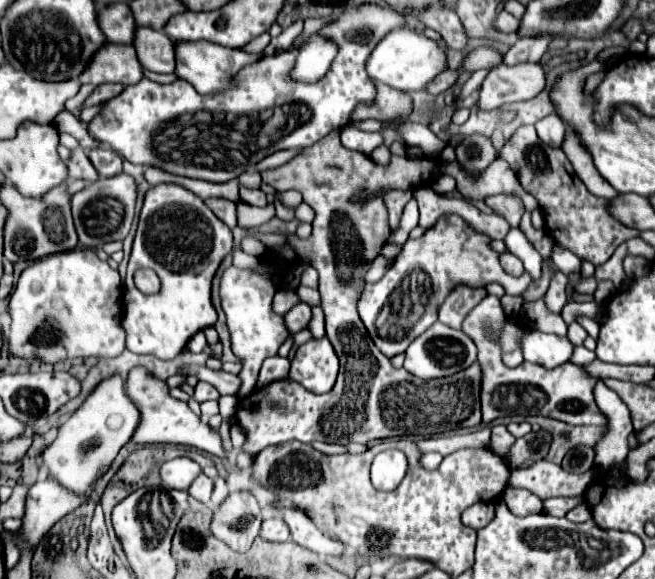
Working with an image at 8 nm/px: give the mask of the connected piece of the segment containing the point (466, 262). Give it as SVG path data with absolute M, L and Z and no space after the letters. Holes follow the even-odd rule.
M445 216L433 228L429 228L419 240L407 240L401 254L395 258L391 270L375 284L367 284L361 300L357 302L359 316L369 330L371 338L377 342L385 356L395 356L407 350L417 334L423 334L437 320L437 308L445 300L447 292L465 282L469 286L485 286L489 282L499 282L507 294L523 296L533 282L531 274L525 270L521 276L511 276L499 266L499 256L489 248L489 238L477 232L469 232L457 216ZM401 286L409 286L409 304L401 296ZM387 304L387 318L381 320L383 308Z

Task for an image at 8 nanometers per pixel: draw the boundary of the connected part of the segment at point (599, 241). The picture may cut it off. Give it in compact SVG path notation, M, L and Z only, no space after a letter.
M535 126L517 128L515 134L497 152L497 156L511 166L523 190L537 198L539 208L543 210L543 218L545 218L543 230L553 238L557 246L571 250L581 260L587 260L599 266L611 258L611 254L621 242L633 236L639 236L637 230L627 228L609 212L607 198L597 198L585 188L585 184L573 172L573 166L569 158L565 156L565 152L545 144L537 136Z

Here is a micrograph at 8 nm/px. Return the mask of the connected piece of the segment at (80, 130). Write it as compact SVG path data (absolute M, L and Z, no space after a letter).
M63 110L63 112L55 118L53 124L55 124L55 128L57 128L59 132L67 132L67 134L75 136L83 148L101 146L101 144L97 144L97 140L93 140L93 138L89 136L87 128L85 128L79 120L75 120L75 116L73 116L71 112L67 112L67 110Z

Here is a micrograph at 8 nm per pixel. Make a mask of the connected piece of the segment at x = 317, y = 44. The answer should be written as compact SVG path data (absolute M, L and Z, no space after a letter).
M313 32L299 44L297 52L299 54L293 70L289 72L289 78L293 82L313 84L327 74L333 58L337 56L337 46L319 32Z

